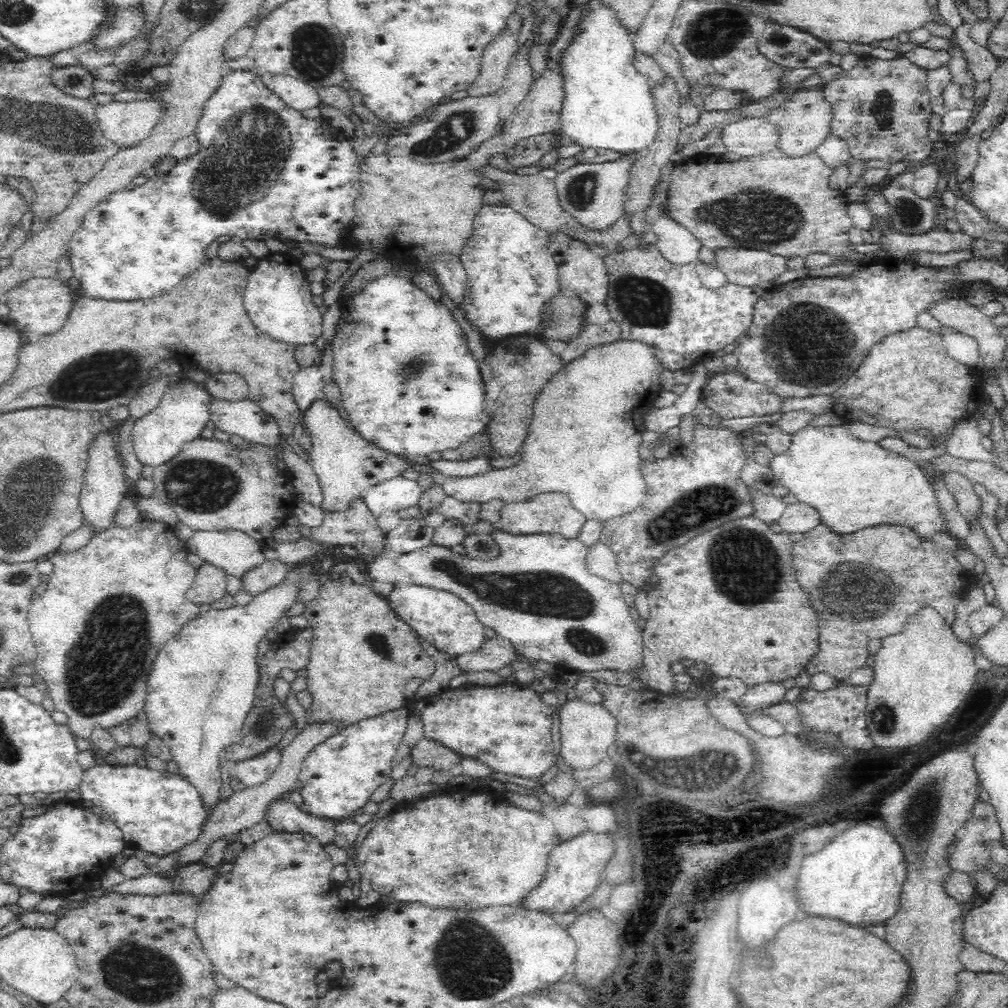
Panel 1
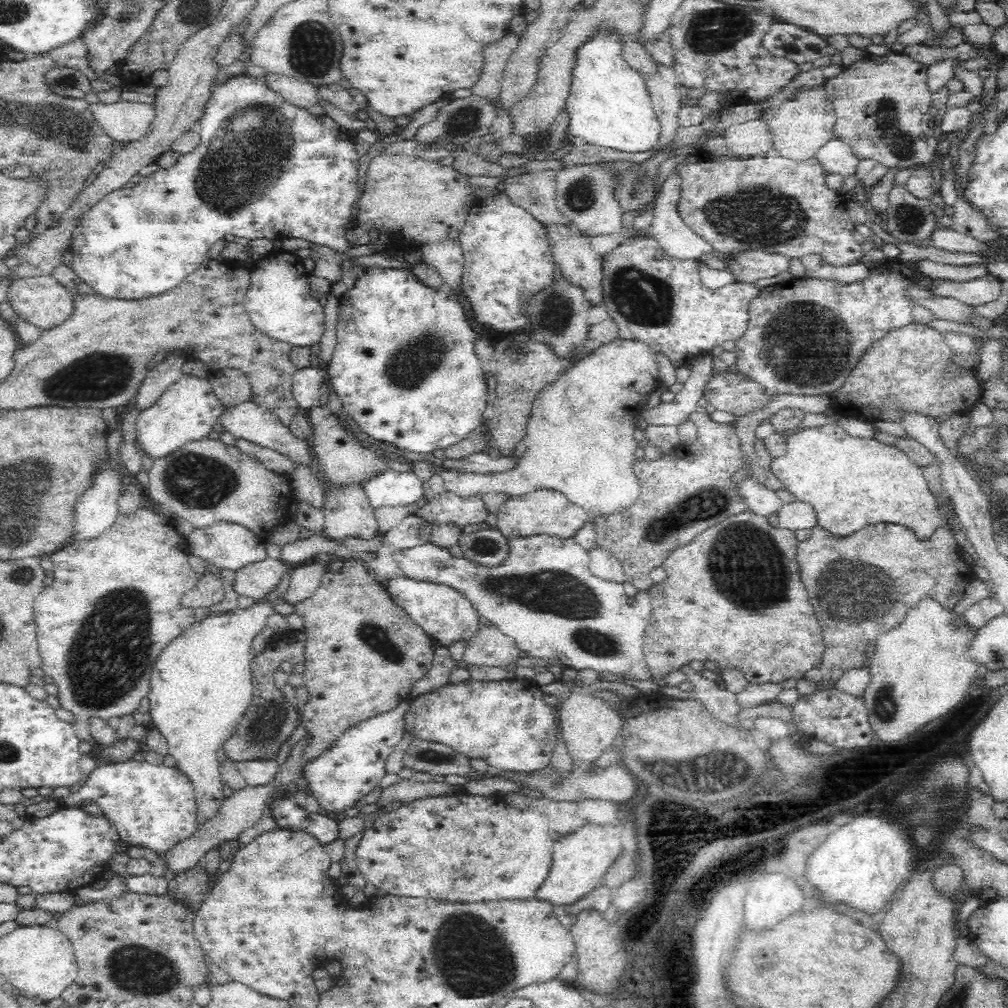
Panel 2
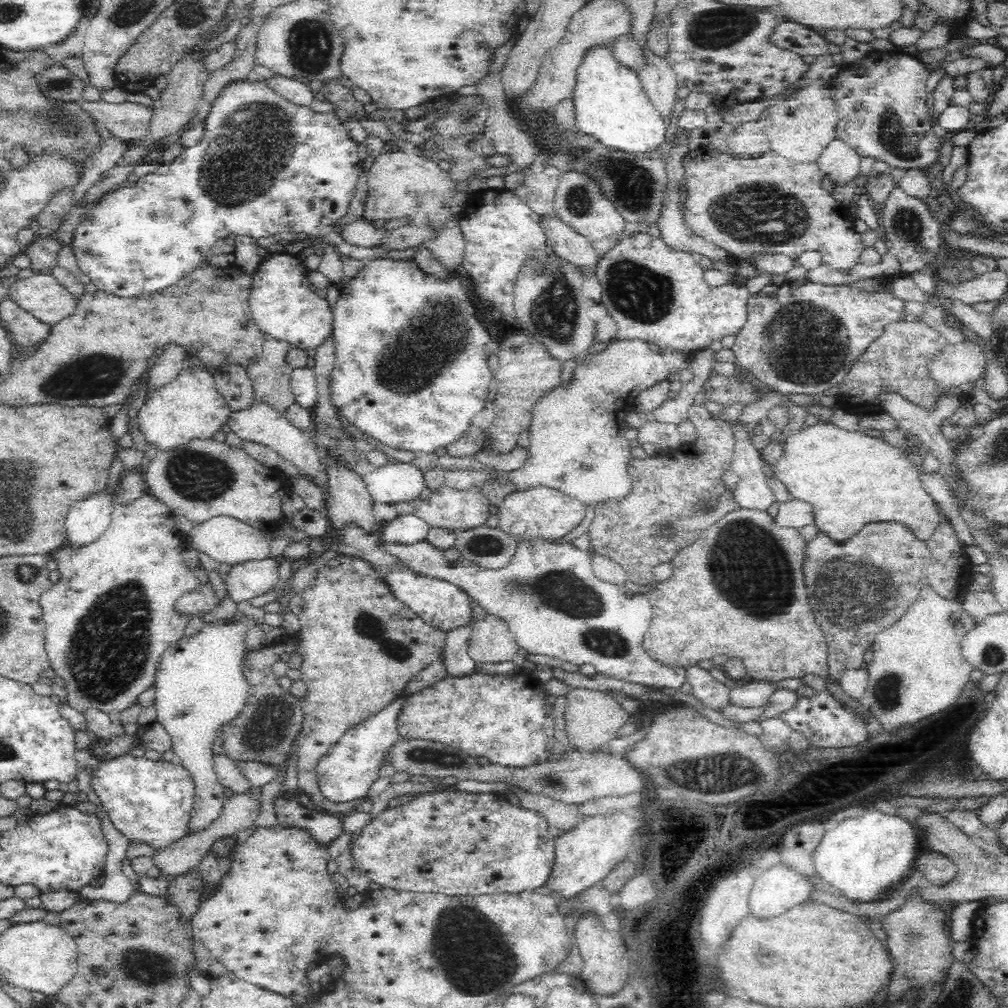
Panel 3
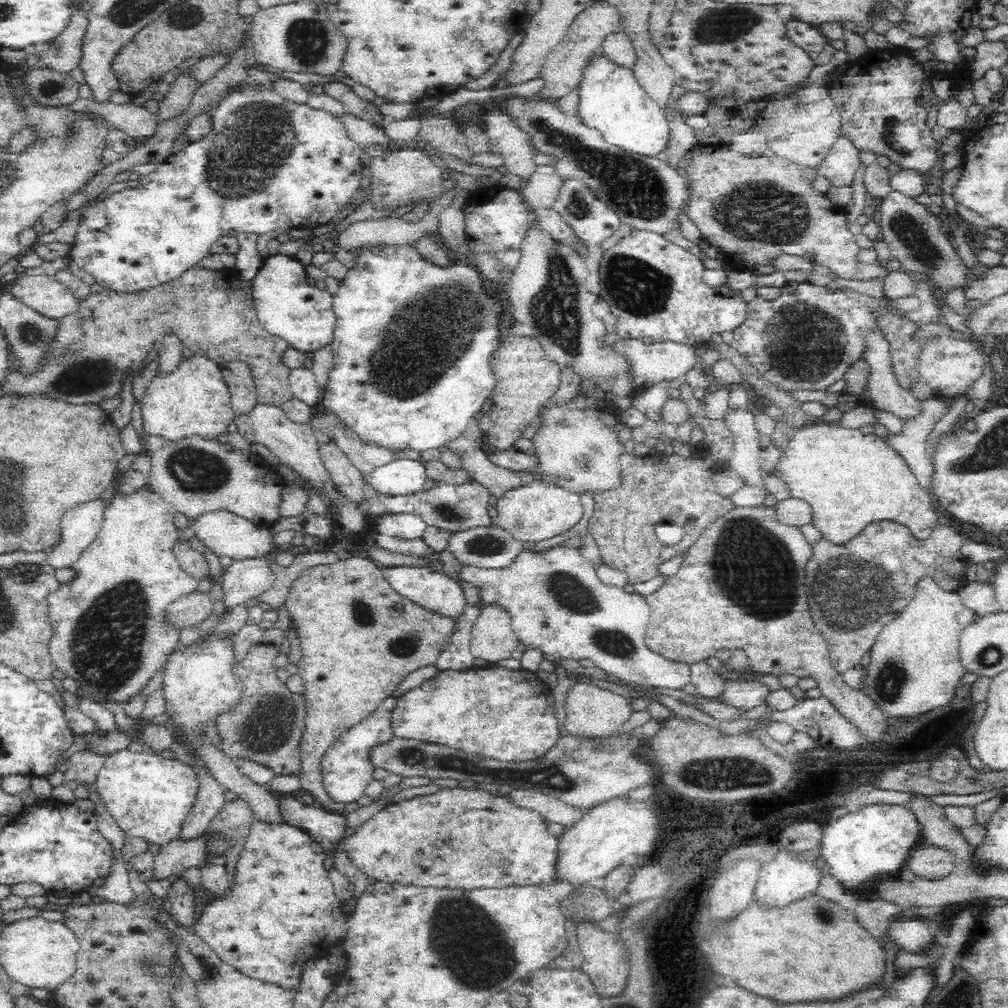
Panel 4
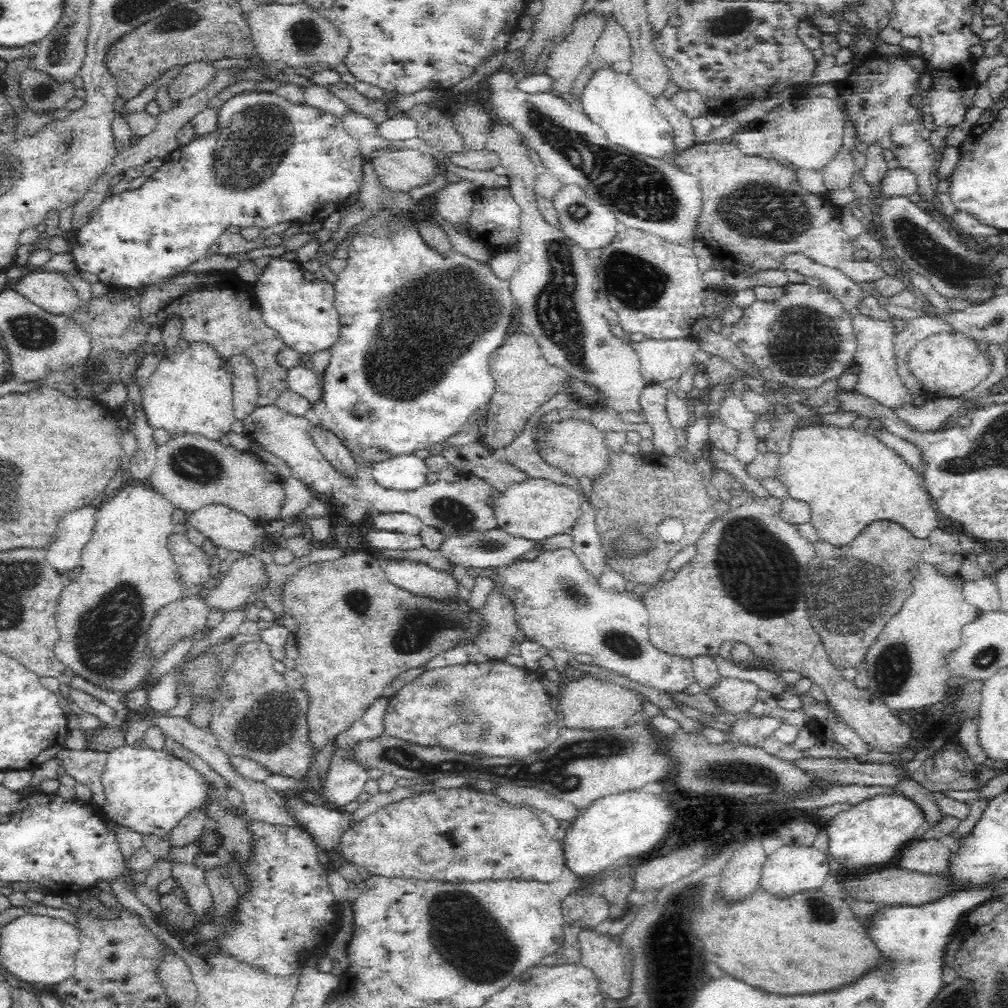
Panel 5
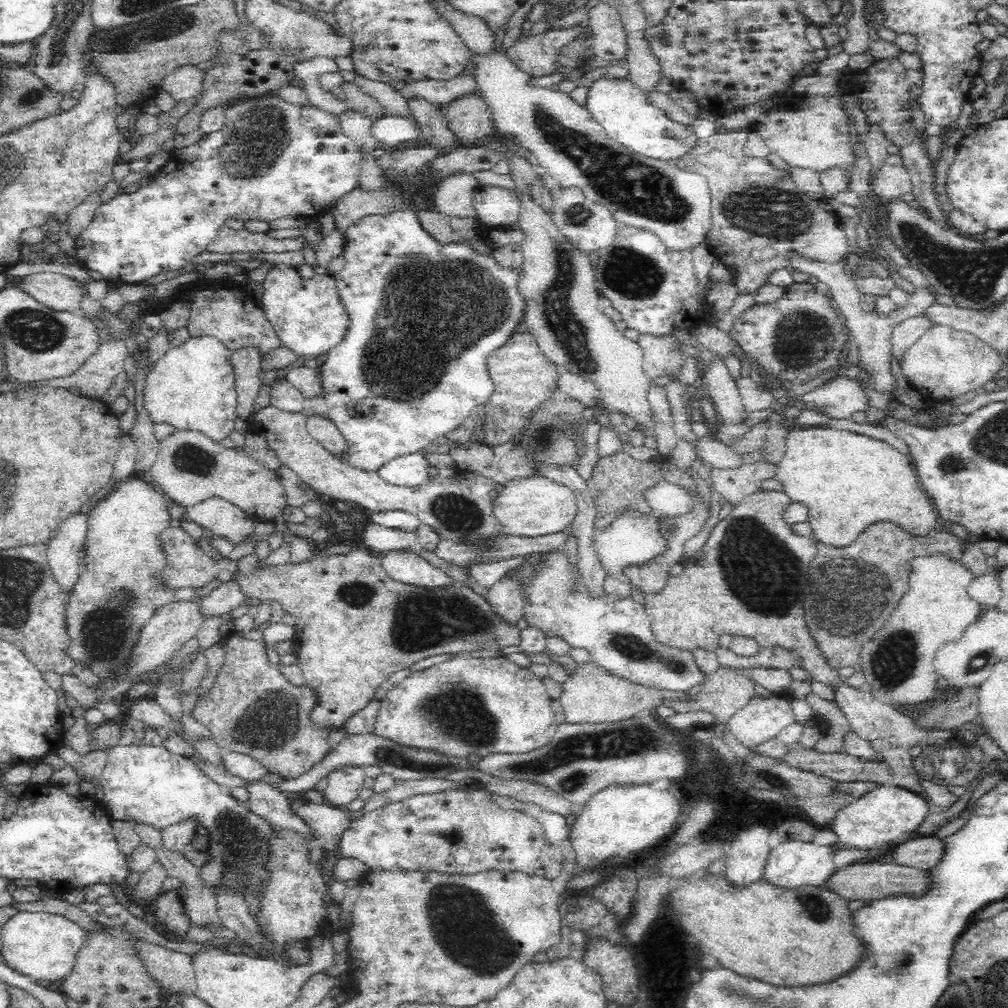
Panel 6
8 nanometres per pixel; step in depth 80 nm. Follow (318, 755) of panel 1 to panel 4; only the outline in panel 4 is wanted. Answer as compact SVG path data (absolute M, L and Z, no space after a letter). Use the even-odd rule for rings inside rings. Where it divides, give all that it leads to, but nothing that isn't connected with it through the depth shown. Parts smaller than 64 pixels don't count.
M390 696L380 701L376 710L368 713L358 724L352 726L343 735L340 735L328 748L321 760L324 790L328 796L338 805L345 806L350 802L357 801L363 796L366 785L373 779L372 772L375 769L368 762L367 754L370 748L376 744L386 742L393 736L390 730L390 713L396 704L397 698Z

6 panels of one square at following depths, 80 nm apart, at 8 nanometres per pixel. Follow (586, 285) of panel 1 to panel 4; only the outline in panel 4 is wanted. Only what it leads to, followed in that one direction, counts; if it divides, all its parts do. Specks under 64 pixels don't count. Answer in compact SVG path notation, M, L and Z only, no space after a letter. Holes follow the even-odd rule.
M540 207L535 209L534 218L536 218L536 224L542 226L544 231L550 232L550 235L559 240L560 243L570 245L570 247L578 249L583 256L588 256L589 249L572 232L572 229L566 224L558 211L555 211L552 207Z

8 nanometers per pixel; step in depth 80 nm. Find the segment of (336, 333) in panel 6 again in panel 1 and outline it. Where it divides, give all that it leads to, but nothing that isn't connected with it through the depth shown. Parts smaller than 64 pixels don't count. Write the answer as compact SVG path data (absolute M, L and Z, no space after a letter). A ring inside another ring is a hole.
M267 254L252 268L243 294L243 305L256 328L274 342L299 347L313 344L322 336L323 316L312 302L306 271L298 259L278 254Z

